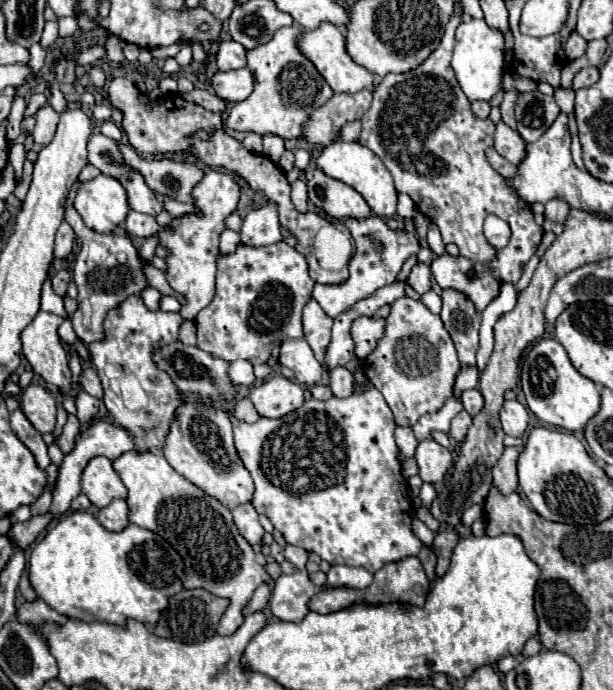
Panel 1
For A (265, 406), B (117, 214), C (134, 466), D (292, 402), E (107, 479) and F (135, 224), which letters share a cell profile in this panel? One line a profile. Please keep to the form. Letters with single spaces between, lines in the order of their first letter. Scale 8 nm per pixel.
A D
B
C
E
F

